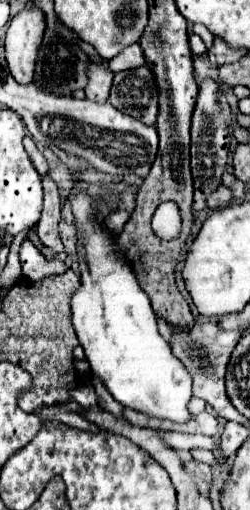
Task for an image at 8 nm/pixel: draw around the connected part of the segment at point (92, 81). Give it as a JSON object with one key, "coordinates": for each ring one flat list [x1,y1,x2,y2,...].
{"coordinates":[[91,65,89,67,89,83,85,87,85,99,105,103,109,99,109,89,111,89,111,79,113,73,105,65]]}

